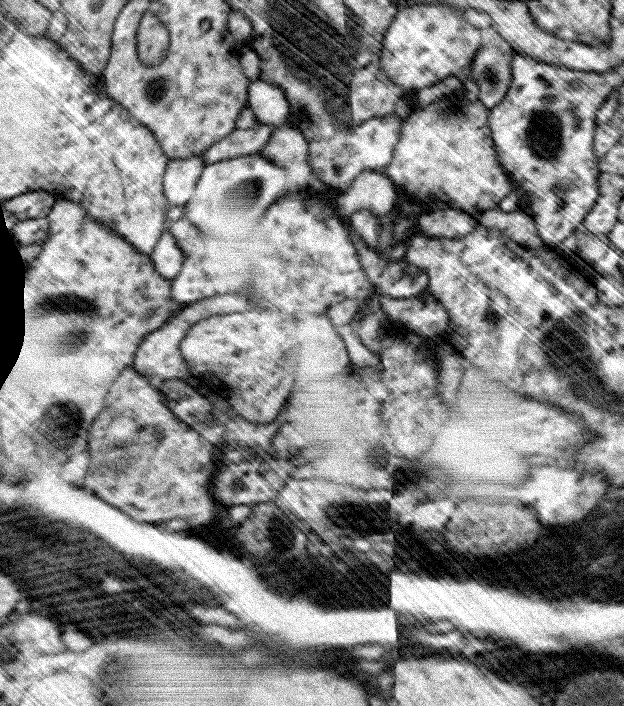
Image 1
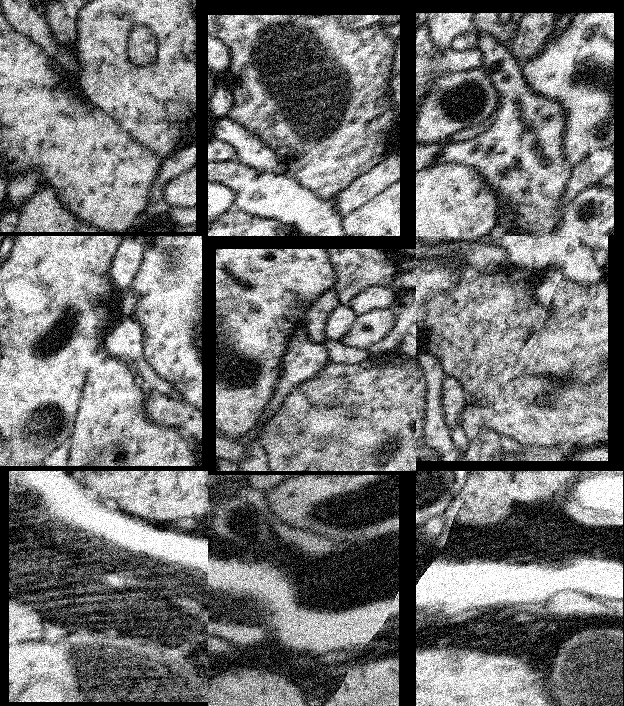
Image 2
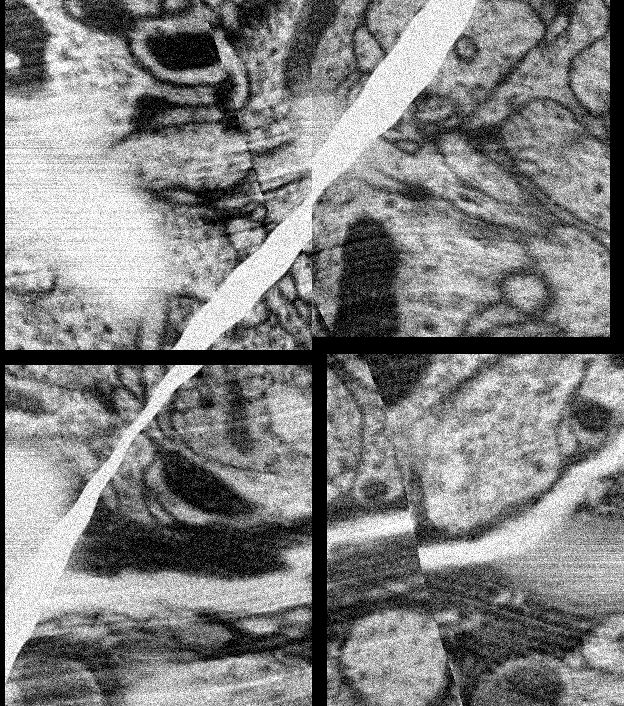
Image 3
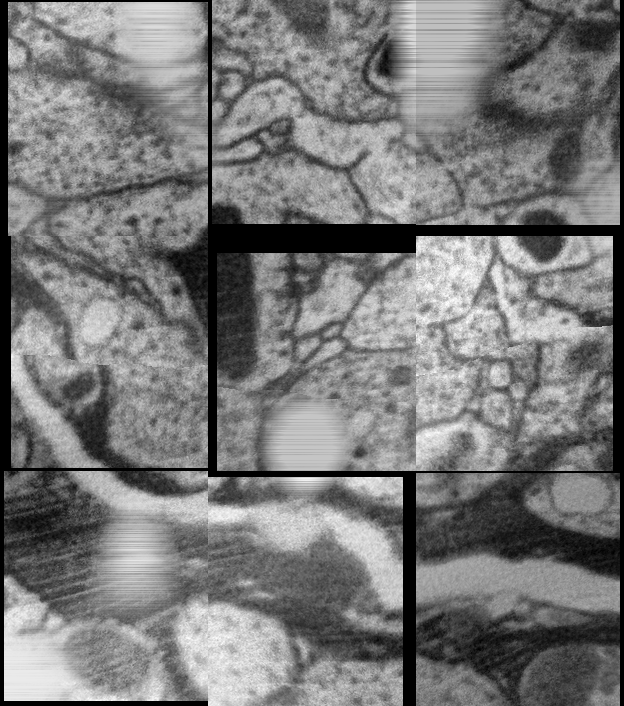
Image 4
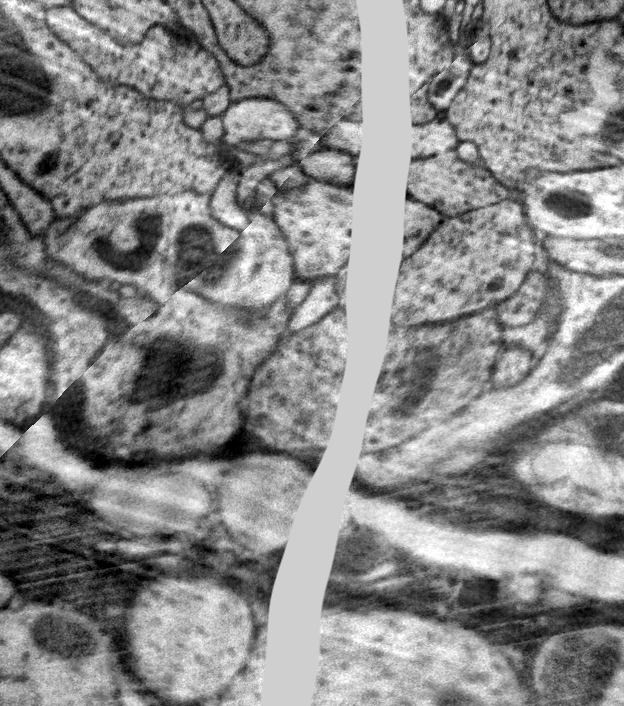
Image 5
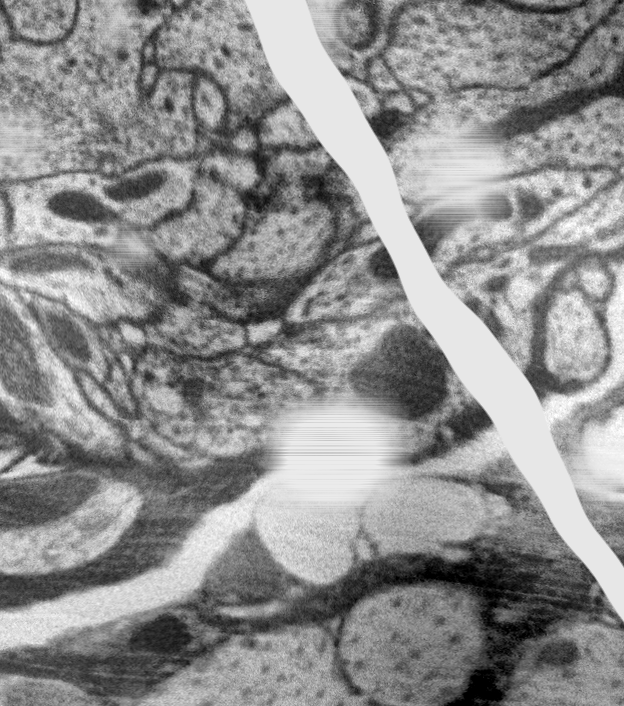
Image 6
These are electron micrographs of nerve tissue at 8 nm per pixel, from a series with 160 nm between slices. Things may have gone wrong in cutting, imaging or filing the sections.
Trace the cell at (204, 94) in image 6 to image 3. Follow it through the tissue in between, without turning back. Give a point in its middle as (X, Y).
(193, 51)

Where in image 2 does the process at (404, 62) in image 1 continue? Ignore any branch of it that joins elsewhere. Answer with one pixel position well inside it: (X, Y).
(422, 64)

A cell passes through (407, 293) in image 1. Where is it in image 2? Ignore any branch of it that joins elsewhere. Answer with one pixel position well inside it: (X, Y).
(371, 326)

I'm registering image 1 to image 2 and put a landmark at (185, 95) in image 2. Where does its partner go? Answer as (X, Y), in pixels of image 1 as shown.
(197, 82)

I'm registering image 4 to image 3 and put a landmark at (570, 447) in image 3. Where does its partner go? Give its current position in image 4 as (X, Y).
(89, 431)

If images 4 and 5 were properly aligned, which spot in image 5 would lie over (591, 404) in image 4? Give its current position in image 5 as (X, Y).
(616, 377)

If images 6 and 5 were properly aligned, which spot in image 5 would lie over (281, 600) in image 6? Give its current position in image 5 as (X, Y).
(342, 573)

